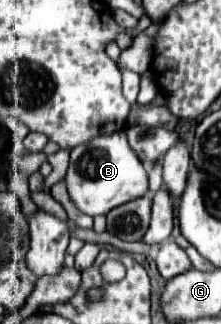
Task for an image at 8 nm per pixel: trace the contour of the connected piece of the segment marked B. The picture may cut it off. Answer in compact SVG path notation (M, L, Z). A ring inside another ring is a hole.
M116 133L112 137L98 137L88 145L78 145L76 149L72 149L64 183L74 207L90 217L106 215L114 207L142 197L148 191L144 165L140 163L136 153L128 149L124 133Z

